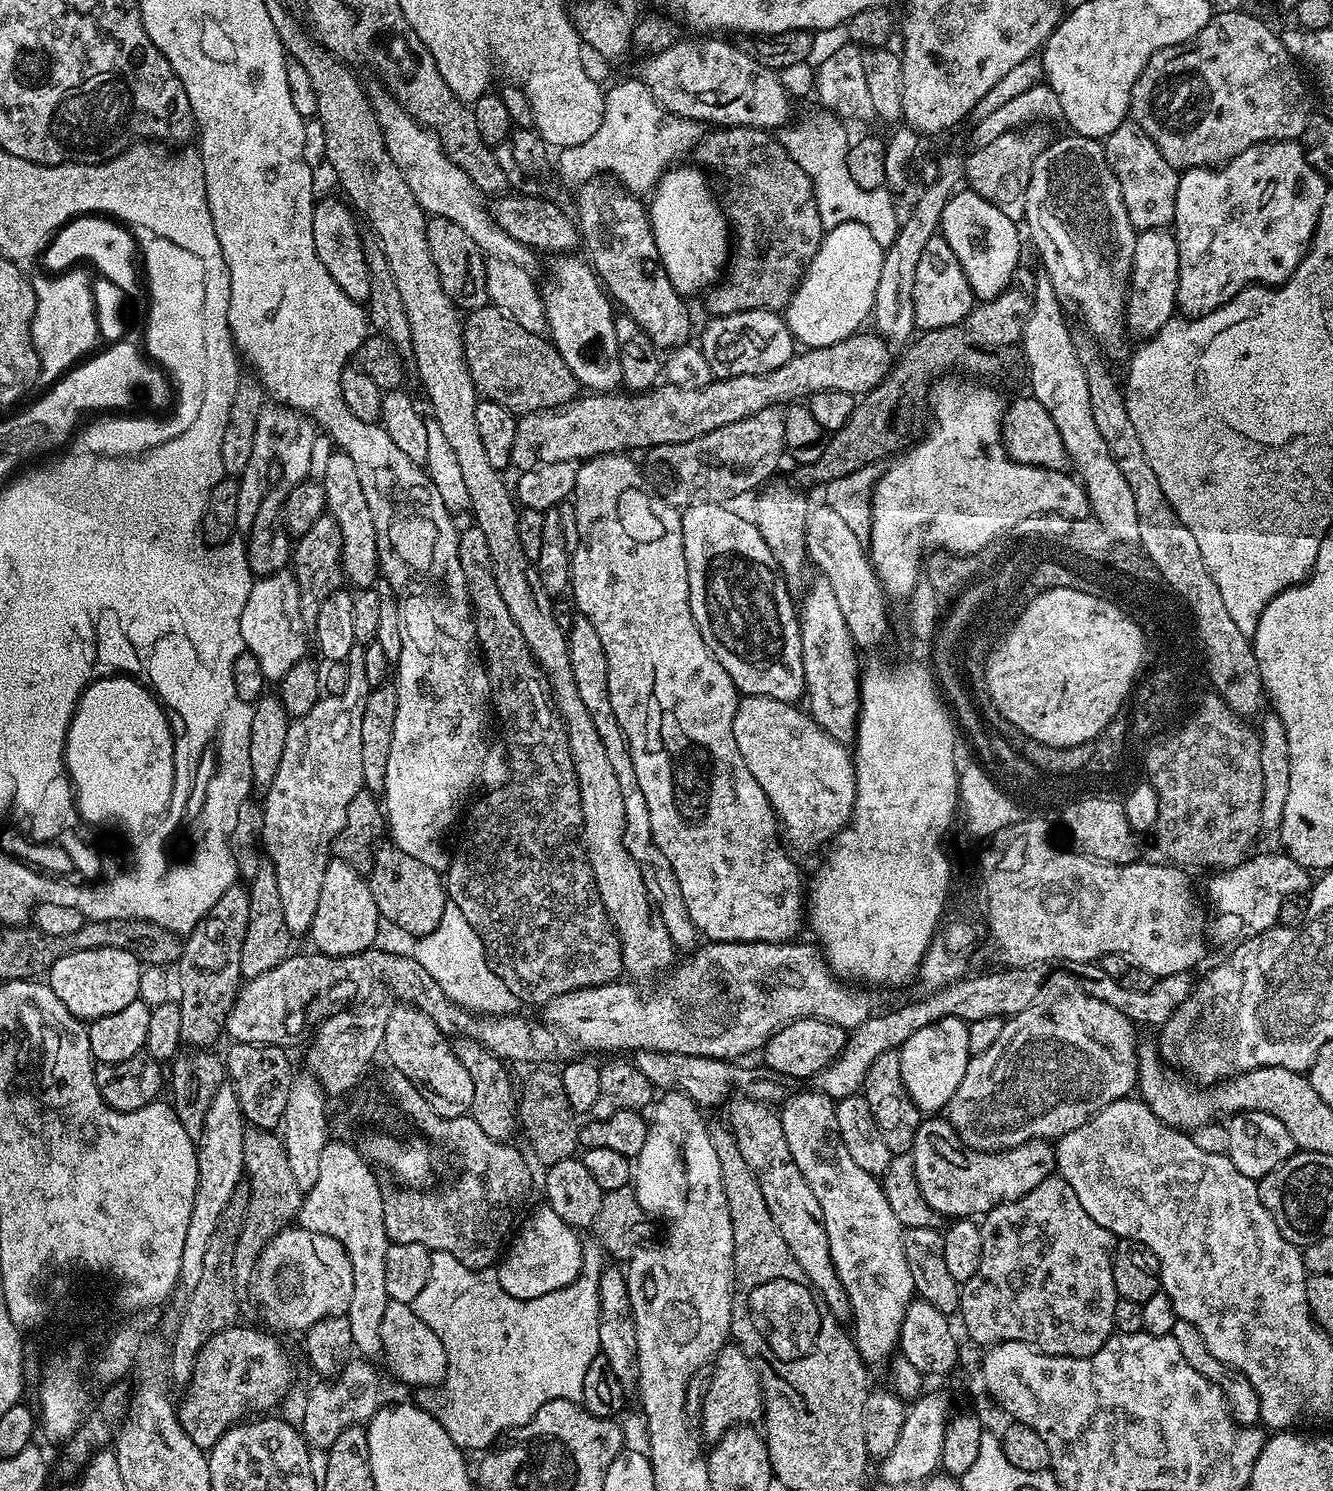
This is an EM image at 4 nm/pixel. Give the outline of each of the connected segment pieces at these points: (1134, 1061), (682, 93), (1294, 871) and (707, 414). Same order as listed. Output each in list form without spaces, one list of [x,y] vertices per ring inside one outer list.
[[[1064,974],[1060,978],[1052,979],[1047,991],[1043,996],[1040,996],[1039,1003],[1030,1006],[1029,1009],[1022,1010],[1016,1016],[1007,1017],[1002,1026],[1002,1034],[998,1034],[998,1038],[994,1038],[994,1046],[990,1046],[990,1050],[986,1050],[982,1054],[971,1057],[961,1085],[954,1092],[954,1096],[950,1098],[946,1109],[946,1119],[954,1131],[960,1135],[960,1141],[964,1146],[973,1148],[975,1152],[1004,1152],[1008,1148],[1017,1148],[1032,1140],[1055,1142],[1060,1137],[1070,1134],[1070,1130],[1078,1130],[1078,1126],[1085,1124],[1091,1116],[1098,1115],[1106,1106],[1110,1106],[1110,1102],[1125,1099],[1131,1093],[1128,1091],[1131,1088],[1133,1091],[1137,1087],[1136,1075],[1138,1074],[1140,1057],[1136,1032],[1138,1032],[1137,1025],[1133,1024],[1130,1018],[1126,1018],[1126,1014],[1122,1014],[1122,1010],[1110,1006],[1105,1000],[1089,996],[1079,984],[1073,981],[1071,976]]]
[[[681,38],[655,53],[638,72],[639,80],[654,94],[656,101],[665,112],[674,116],[684,116],[688,120],[707,122],[712,126],[731,126],[734,128],[763,128],[777,130],[787,125],[792,112],[793,97],[782,86],[779,75],[773,69],[762,66],[743,47],[735,48],[724,38],[708,38],[705,44],[696,40]]]
[[[1277,850],[1277,852],[1264,852],[1261,856],[1256,855],[1249,855],[1244,863],[1239,864],[1237,868],[1226,868],[1217,871],[1213,875],[1216,877],[1208,884],[1208,900],[1216,907],[1215,911],[1217,913],[1233,913],[1241,917],[1245,929],[1251,930],[1253,933],[1265,932],[1268,928],[1277,927],[1280,919],[1280,903],[1287,896],[1307,893],[1310,888],[1309,869],[1304,868],[1298,862],[1294,862],[1292,856],[1280,850]]]
[[[861,330],[842,342],[834,342],[834,346],[797,351],[786,363],[778,366],[778,370],[766,374],[742,374],[725,380],[713,379],[705,388],[679,388],[662,382],[631,396],[622,392],[586,394],[583,395],[584,398],[578,396],[560,408],[533,412],[517,419],[511,465],[523,472],[533,470],[541,463],[571,463],[610,452],[624,454],[644,448],[651,450],[655,446],[671,443],[681,444],[710,434],[710,430],[718,430],[718,426],[728,426],[730,422],[747,416],[757,416],[767,408],[807,401],[818,390],[846,390],[853,394],[863,394],[876,387],[893,367],[894,355],[888,348],[891,348],[889,341],[883,336],[872,330]]]

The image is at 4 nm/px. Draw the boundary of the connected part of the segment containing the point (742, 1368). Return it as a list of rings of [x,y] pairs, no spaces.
[[[729,1342],[716,1353],[714,1361],[716,1373],[704,1392],[704,1436],[708,1442],[723,1438],[729,1430],[737,1426],[748,1426],[759,1421],[764,1414],[764,1392],[760,1380],[746,1354],[735,1343]]]

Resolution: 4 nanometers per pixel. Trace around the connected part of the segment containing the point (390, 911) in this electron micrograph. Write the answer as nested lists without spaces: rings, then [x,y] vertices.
[[[384,842],[377,847],[374,854],[374,866],[367,873],[370,894],[374,894],[374,902],[378,906],[381,917],[392,924],[397,924],[412,938],[430,934],[438,922],[442,922],[442,910],[450,903],[446,891],[446,880],[439,872],[435,872],[426,862],[418,862],[418,858],[410,858],[406,850],[396,844]]]

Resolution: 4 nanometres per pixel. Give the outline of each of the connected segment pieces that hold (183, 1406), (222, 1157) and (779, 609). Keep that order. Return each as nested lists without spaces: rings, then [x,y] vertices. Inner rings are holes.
[[[240,1327],[222,1330],[202,1346],[196,1355],[192,1380],[186,1386],[188,1393],[178,1404],[182,1430],[186,1430],[194,1446],[205,1450],[214,1447],[226,1429],[241,1423],[249,1414],[260,1414],[263,1408],[282,1403],[292,1388],[292,1360],[275,1340],[276,1336]]]
[[[224,1083],[214,1094],[214,1102],[210,1102],[210,1110],[206,1110],[206,1126],[202,1138],[198,1142],[196,1157],[198,1158],[198,1190],[194,1194],[194,1210],[190,1210],[190,1226],[186,1229],[186,1242],[182,1245],[182,1260],[178,1288],[187,1294],[198,1286],[198,1278],[202,1278],[202,1257],[206,1254],[206,1245],[210,1243],[218,1218],[222,1218],[222,1210],[230,1203],[230,1194],[241,1187],[244,1175],[244,1134],[246,1121],[242,1114],[242,1106],[238,1094],[231,1083]]]
[[[727,503],[722,504],[689,504],[680,512],[680,521],[682,522],[682,542],[684,543],[684,553],[686,554],[686,570],[688,571],[688,589],[690,590],[690,614],[694,614],[694,622],[714,658],[722,662],[722,670],[730,674],[734,682],[737,693],[740,696],[765,696],[774,698],[778,702],[791,704],[799,701],[805,695],[804,687],[804,667],[802,666],[802,638],[800,637],[800,617],[798,615],[797,605],[792,604],[792,596],[788,593],[788,588],[783,584],[780,567],[776,564],[776,559],[771,550],[766,546],[760,531],[756,529],[755,523],[744,516],[739,516]]]

